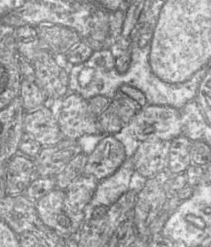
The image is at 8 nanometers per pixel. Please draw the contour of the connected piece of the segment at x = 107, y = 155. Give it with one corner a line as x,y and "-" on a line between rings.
121,134
102,135
101,141
88,156
83,174
93,175
101,181
114,174
126,158

